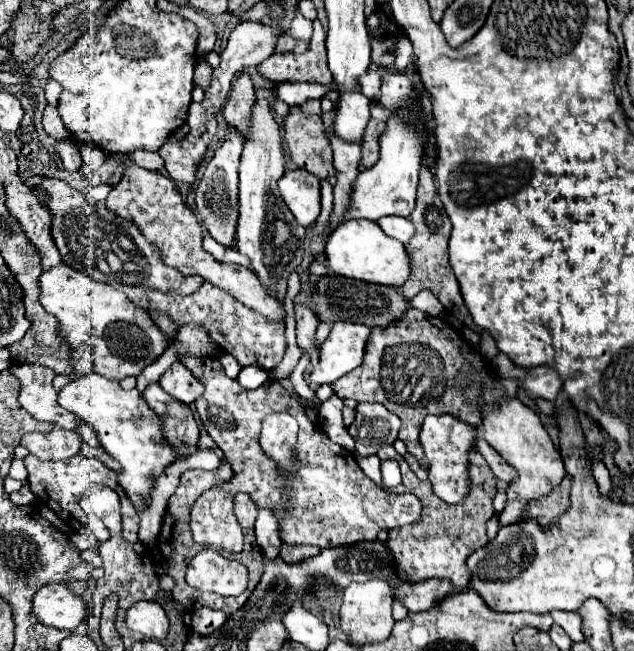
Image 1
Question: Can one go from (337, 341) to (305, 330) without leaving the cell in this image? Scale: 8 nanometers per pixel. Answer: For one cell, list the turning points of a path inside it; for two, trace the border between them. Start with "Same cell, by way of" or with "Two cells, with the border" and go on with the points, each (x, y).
Two cells, with the border (310, 371), (314, 369), (314, 367), (316, 367), (316, 365), (318, 365), (318, 363), (320, 362), (321, 342)

